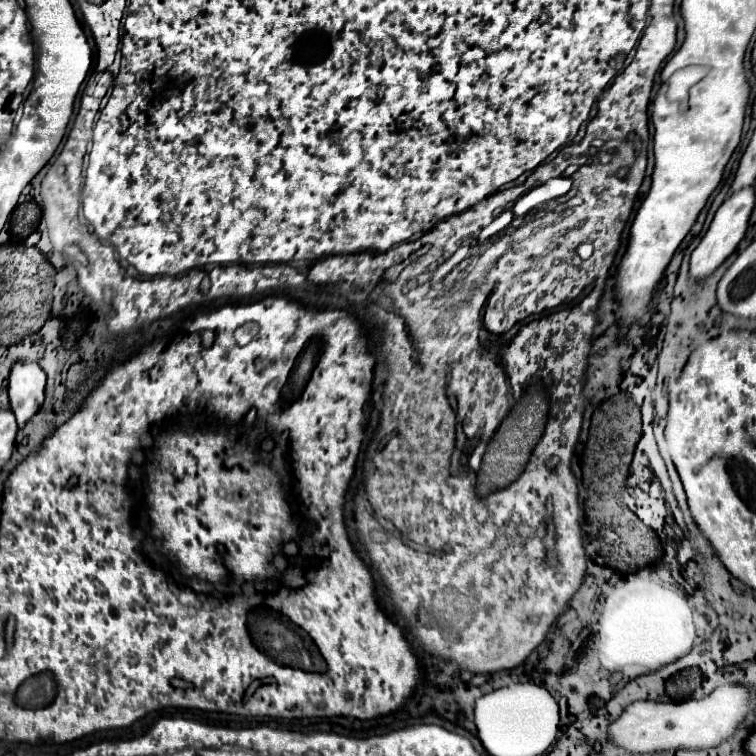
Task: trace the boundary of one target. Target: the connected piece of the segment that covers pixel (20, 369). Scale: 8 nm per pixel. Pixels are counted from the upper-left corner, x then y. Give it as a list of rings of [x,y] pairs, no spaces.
[[[14,362],[10,368],[8,378],[8,394],[10,394],[10,408],[18,418],[18,424],[24,426],[32,414],[44,402],[44,386],[46,374],[34,362]]]

